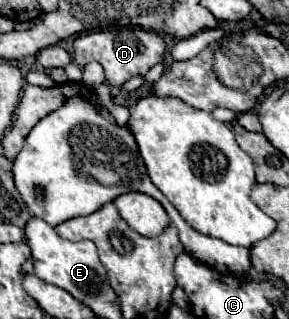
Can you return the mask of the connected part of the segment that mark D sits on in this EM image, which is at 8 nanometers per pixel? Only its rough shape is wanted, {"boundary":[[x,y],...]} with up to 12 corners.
{"boundary":[[146,29],[98,31],[73,42],[73,60],[98,61],[122,87],[164,59],[166,41]]}

